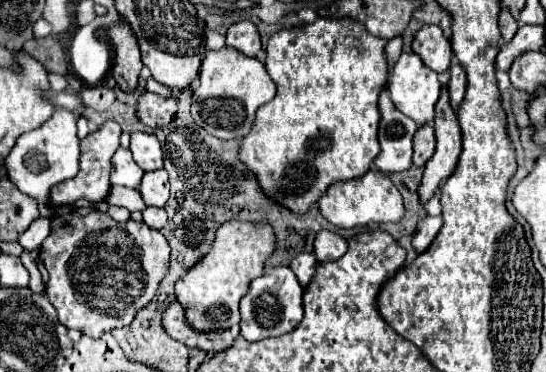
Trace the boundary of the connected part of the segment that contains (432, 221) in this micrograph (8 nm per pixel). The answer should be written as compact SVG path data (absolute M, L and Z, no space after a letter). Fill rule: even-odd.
M426 215L426 217L418 223L418 229L416 229L414 237L412 237L414 249L416 249L418 253L424 253L424 251L428 249L428 245L432 243L432 239L436 237L436 233L440 231L440 227L442 227L442 217L440 217L440 215L438 215L438 217Z

